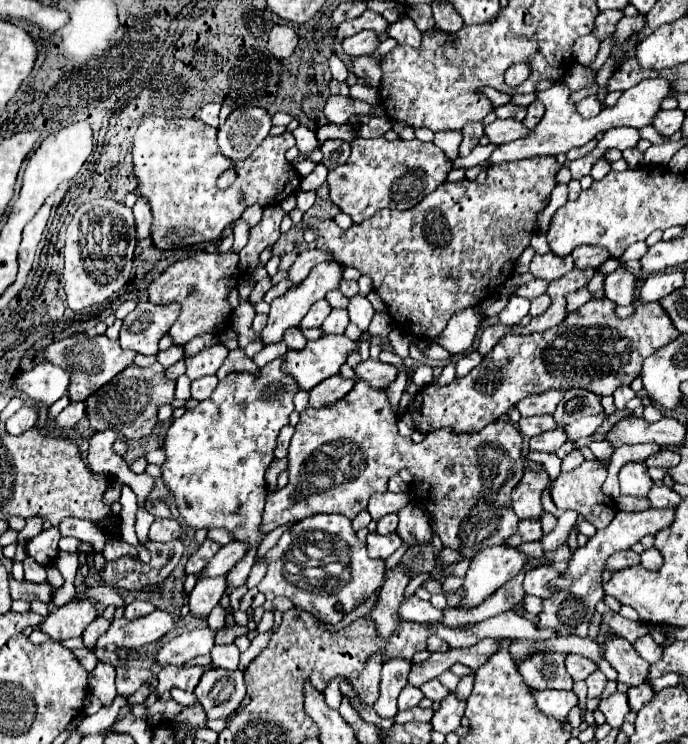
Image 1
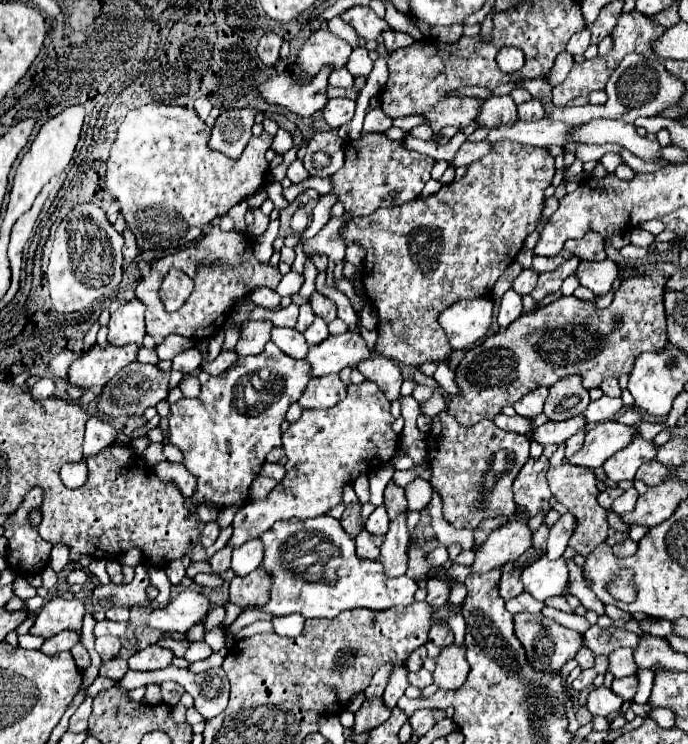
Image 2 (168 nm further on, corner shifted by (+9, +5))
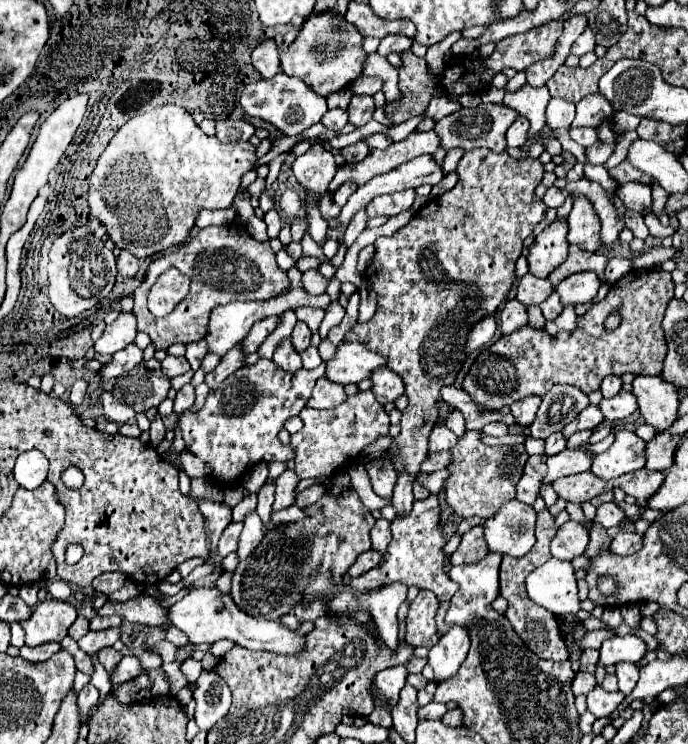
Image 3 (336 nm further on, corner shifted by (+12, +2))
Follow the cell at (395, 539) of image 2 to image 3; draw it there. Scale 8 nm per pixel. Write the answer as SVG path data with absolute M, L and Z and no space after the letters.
M398 474L398 480L394 486L394 496L392 496L392 506L402 516L412 510L412 504L414 504L412 478L408 478L408 474Z

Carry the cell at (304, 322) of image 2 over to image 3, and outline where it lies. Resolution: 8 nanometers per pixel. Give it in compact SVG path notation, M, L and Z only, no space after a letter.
M296 322L294 332L292 332L292 348L294 348L296 352L302 352L302 350L306 350L306 348L310 346L308 334L312 334L310 328L308 328L304 322Z

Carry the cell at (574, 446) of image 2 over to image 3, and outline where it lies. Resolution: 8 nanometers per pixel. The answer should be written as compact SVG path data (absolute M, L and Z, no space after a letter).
M580 430L580 432L572 434L572 436L568 438L568 448L578 448L578 446L586 444L586 440L592 436L592 432L594 432L594 430Z

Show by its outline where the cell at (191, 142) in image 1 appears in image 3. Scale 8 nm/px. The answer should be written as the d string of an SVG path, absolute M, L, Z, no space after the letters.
M166 104L142 116L134 116L114 134L90 176L90 216L100 220L114 246L144 260L160 250L186 242L200 210L228 208L236 196L240 178L254 168L254 162L256 148L250 142L222 144L216 136L206 136L184 108Z

